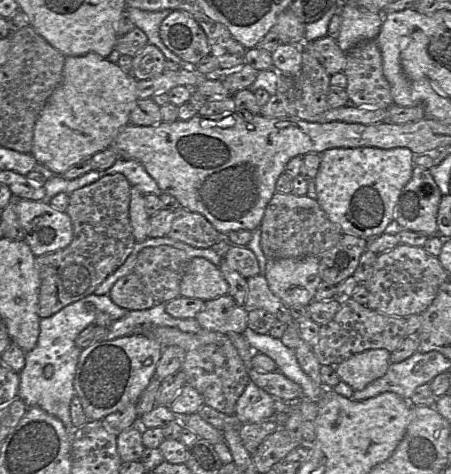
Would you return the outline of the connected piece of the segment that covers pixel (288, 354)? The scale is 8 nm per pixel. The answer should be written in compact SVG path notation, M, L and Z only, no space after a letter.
M249 327L245 329L243 335L254 352L263 353L274 360L277 365L275 372L282 373L301 386L305 398L315 403L322 398L326 387L315 384L302 370L297 361L295 349L288 348L281 339L274 338L269 333L259 334Z

